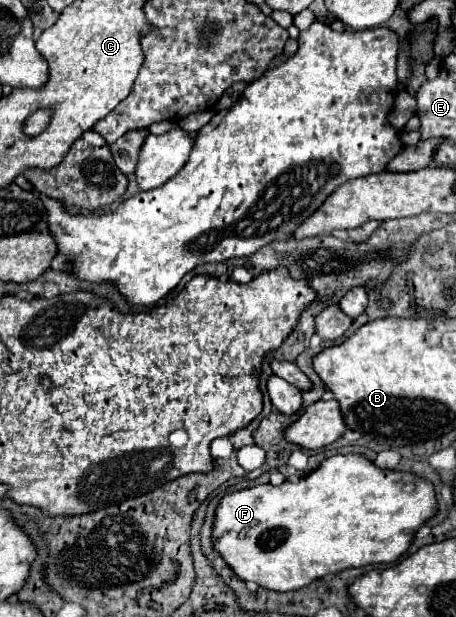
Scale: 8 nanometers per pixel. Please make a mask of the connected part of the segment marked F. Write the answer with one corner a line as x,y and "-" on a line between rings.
358,453
332,455
300,481
286,481
280,487
256,485
226,495
216,511
216,551
244,581
254,581
272,591
292,591
312,581
350,567
398,561
416,537
416,531
438,513
434,485
408,471
380,469

